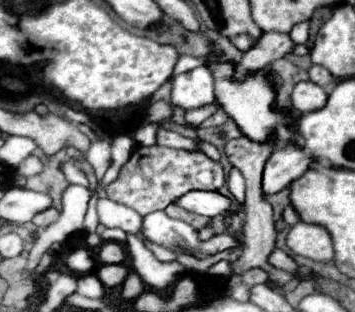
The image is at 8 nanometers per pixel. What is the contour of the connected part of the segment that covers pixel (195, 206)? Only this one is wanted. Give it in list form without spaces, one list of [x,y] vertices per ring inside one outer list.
[[[193,190],[193,192],[187,192],[185,196],[177,198],[175,204],[185,208],[185,210],[191,210],[195,214],[201,214],[201,216],[207,216],[207,218],[215,218],[215,216],[219,216],[219,214],[229,210],[231,198],[223,196],[221,192]]]

